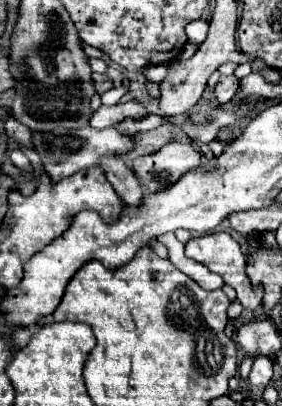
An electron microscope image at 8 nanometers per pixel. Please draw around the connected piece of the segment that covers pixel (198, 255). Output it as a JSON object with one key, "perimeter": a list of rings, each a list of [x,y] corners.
{"perimeter":[[[214,231],[214,233],[206,233],[202,237],[192,237],[188,243],[186,243],[186,257],[202,263],[204,267],[208,267],[212,273],[218,273],[222,275],[224,283],[234,287],[236,293],[238,293],[238,299],[244,307],[248,309],[256,309],[260,307],[262,303],[262,293],[258,289],[252,287],[248,275],[246,275],[246,255],[240,251],[240,245],[224,231]]]}

